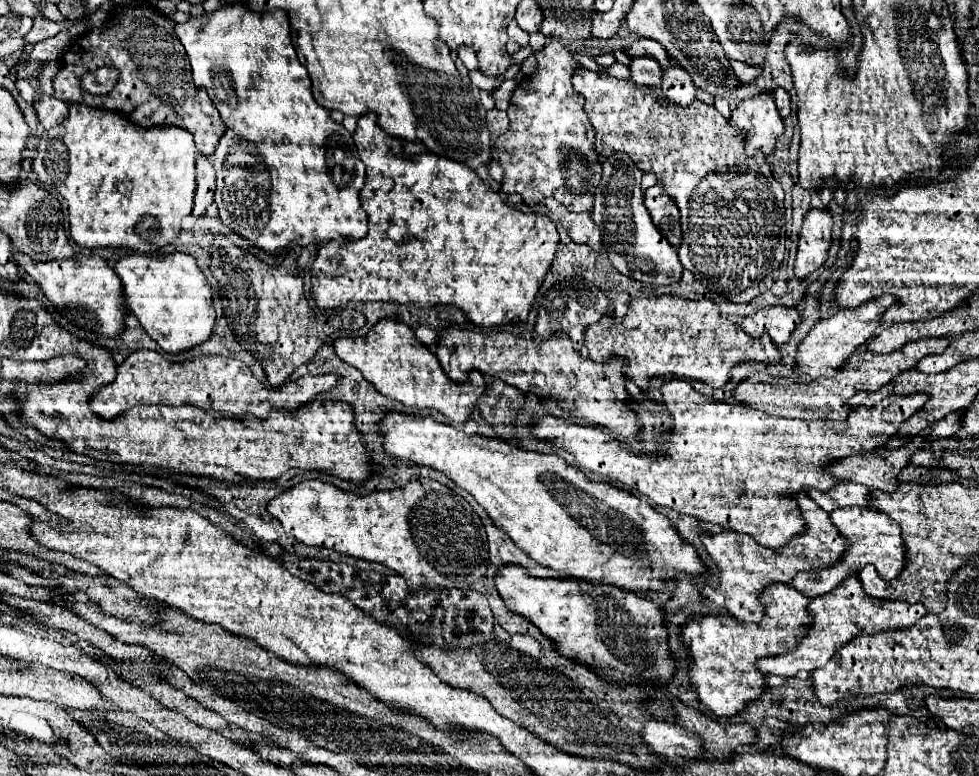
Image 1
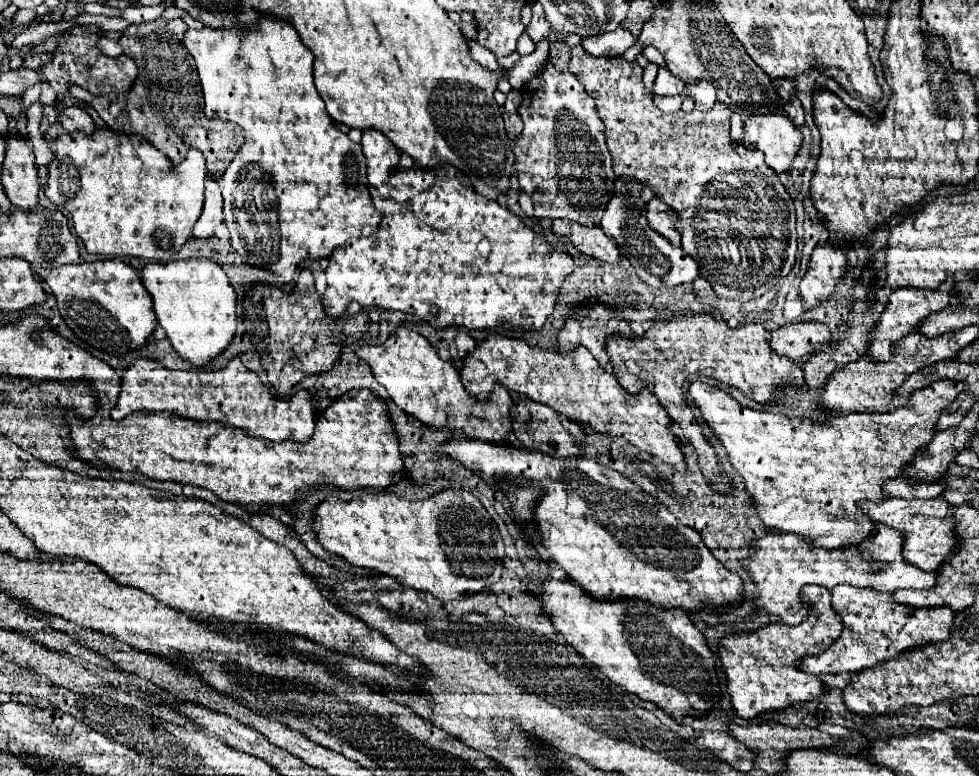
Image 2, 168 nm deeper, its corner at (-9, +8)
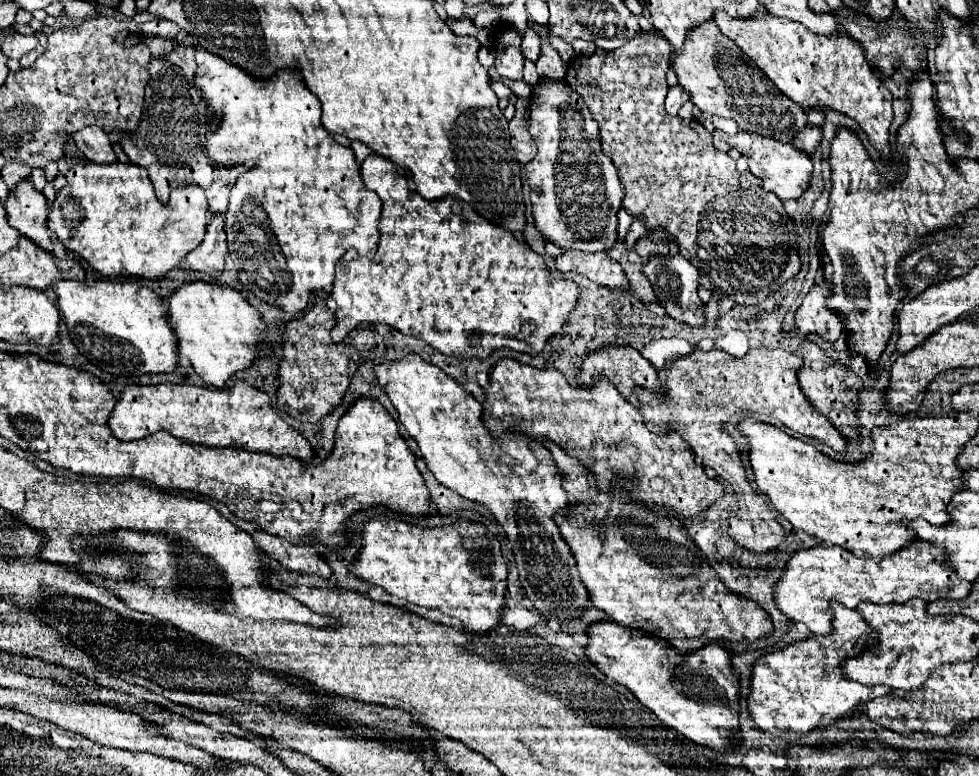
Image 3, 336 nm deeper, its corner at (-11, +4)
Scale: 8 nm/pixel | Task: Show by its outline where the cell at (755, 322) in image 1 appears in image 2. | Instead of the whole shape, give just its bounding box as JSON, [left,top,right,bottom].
[769,323,835,365]

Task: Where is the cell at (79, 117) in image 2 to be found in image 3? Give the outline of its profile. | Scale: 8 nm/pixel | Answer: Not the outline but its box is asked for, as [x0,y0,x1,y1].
[73,125,117,163]

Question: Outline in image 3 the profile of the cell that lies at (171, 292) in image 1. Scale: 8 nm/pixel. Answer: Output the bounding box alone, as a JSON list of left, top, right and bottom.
[161,281,265,387]

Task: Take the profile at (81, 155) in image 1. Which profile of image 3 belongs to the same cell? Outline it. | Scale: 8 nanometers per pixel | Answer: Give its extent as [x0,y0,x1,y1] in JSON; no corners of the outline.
[49,159,211,279]

